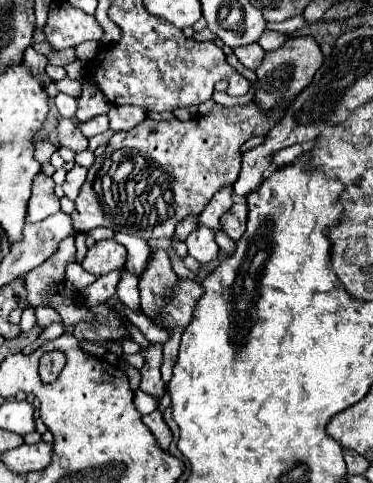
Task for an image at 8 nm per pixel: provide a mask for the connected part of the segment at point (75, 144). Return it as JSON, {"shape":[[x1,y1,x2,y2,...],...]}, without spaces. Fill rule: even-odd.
{"shape":[[66,117,60,119,56,131,58,131,58,141,60,141,62,147,72,149,74,153,80,153,80,151,86,149,88,139,84,139,84,135,80,133,78,125,74,123,74,119,66,119]]}

